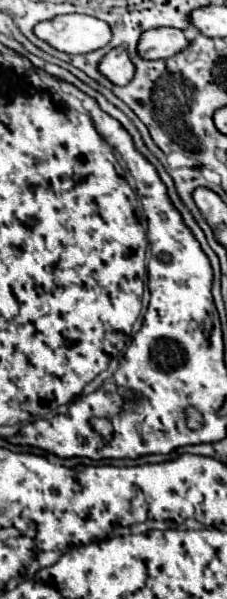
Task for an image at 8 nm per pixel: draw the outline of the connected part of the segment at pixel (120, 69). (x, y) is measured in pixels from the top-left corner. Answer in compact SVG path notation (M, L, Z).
M116 47L108 55L104 55L104 59L98 63L98 71L114 85L126 85L134 75L132 61L124 47Z

